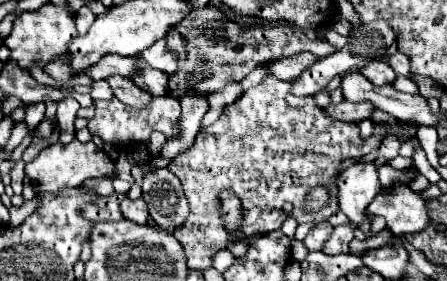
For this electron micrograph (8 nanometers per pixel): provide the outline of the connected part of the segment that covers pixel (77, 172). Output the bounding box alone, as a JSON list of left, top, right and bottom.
[26,140,116,192]

